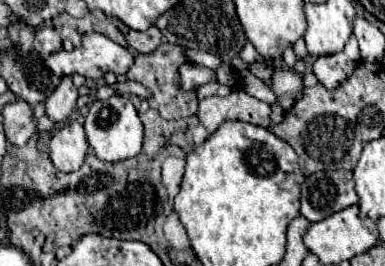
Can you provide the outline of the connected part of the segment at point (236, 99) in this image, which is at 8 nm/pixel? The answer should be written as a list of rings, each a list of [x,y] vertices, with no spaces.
[[[235,90],[229,96],[211,96],[199,102],[199,120],[207,128],[209,134],[217,130],[217,126],[225,120],[243,120],[255,126],[269,128],[271,124],[271,106],[261,102],[243,90]]]

